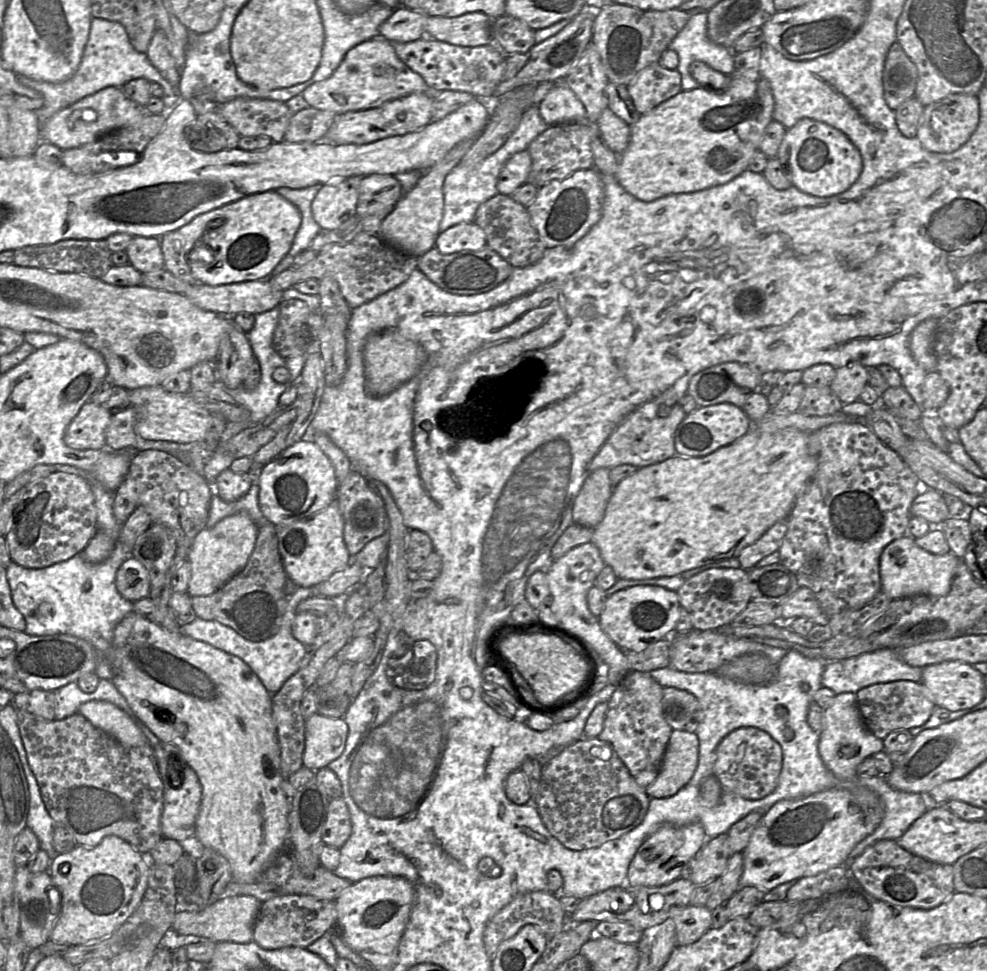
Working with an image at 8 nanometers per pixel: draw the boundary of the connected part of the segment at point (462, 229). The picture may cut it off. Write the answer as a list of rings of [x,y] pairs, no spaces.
[[[474,222],[460,223],[440,232],[435,247],[441,254],[452,254],[464,250],[480,250],[486,246],[484,231]]]

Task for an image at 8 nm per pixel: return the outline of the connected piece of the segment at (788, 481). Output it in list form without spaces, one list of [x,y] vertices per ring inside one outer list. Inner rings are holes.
[[[753,425],[751,430],[745,434],[744,436],[740,437],[733,443],[724,446],[715,452],[704,456],[704,457],[684,457],[680,456],[678,454],[674,455],[671,458],[668,458],[662,462],[655,463],[646,467],[638,468],[633,474],[630,476],[624,478],[622,481],[620,481],[614,488],[611,494],[611,497],[607,503],[607,507],[605,510],[604,517],[602,521],[593,529],[593,535],[591,542],[595,544],[595,546],[598,548],[600,555],[605,563],[605,565],[610,566],[617,579],[628,579],[628,580],[644,580],[644,579],[649,579],[649,578],[658,578],[658,577],[672,577],[675,575],[679,575],[682,572],[686,570],[690,570],[705,564],[721,561],[724,559],[728,558],[737,558],[740,554],[740,552],[747,547],[748,545],[753,544],[756,542],[772,525],[774,525],[777,521],[783,519],[783,518],[788,518],[796,500],[798,497],[803,493],[805,490],[806,486],[808,485],[809,481],[813,478],[817,467],[818,467],[818,458],[815,454],[811,453],[810,448],[809,448],[809,434],[811,432],[806,432],[806,431],[800,431],[794,428],[785,428],[780,431],[776,432],[767,432],[763,430],[756,429]]]

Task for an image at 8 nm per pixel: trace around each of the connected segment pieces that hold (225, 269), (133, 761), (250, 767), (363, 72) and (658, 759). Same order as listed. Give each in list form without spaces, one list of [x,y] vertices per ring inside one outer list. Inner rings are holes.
[[[269,190],[200,214],[177,230],[184,239],[184,254],[191,250],[205,255],[202,261],[189,261],[194,280],[218,286],[258,281],[271,274],[289,252],[300,225],[298,208],[275,190]]]
[[[17,708],[16,713],[28,763],[46,809],[55,825],[73,834],[77,846],[94,847],[104,837],[113,835],[129,842],[141,854],[146,854],[163,839],[163,783],[156,769],[152,746],[124,747],[80,713],[62,720],[46,720]]]
[[[134,611],[128,613],[116,626],[111,648],[100,655],[103,655],[104,659],[111,665],[111,680],[124,696],[137,718],[144,723],[159,741],[171,743],[178,747],[183,763],[190,766],[197,774],[202,791],[200,810],[196,819],[196,829],[193,838],[197,839],[204,848],[213,849],[228,860],[232,870],[232,881],[243,884],[251,884],[258,881],[263,871],[274,858],[278,854],[289,850],[288,814],[290,799],[296,791],[286,783],[280,771],[280,748],[272,718],[272,694],[241,658],[216,648],[207,642],[187,636],[181,631],[168,631]]]
[[[374,38],[351,48],[331,76],[313,83],[301,94],[310,107],[341,115],[349,111],[375,108],[412,93],[431,91],[423,78],[397,57],[392,43]]]
[[[630,671],[607,701],[603,728],[597,736],[611,744],[635,782],[643,788],[655,780],[672,732],[662,713],[662,690],[649,672]]]

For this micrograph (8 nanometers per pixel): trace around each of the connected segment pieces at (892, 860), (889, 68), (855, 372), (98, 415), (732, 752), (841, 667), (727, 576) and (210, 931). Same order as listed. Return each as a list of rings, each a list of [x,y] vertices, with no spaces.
[[[883,839],[868,846],[852,861],[850,877],[874,898],[900,907],[932,909],[955,892],[951,864],[939,864],[916,856],[893,839]]]
[[[895,41],[887,53],[882,74],[884,99],[889,108],[895,111],[905,101],[915,97],[917,80],[916,65]]]
[[[850,363],[836,368],[836,375],[829,388],[838,396],[843,404],[859,400],[859,396],[868,384],[866,366],[860,363]]]
[[[86,402],[64,434],[65,444],[78,450],[105,449],[106,432],[112,415],[103,405]]]
[[[740,727],[725,736],[716,747],[713,773],[723,790],[756,800],[770,794],[777,786],[782,769],[780,744],[767,732],[755,727]]]
[[[883,648],[853,658],[826,662],[821,679],[822,686],[839,694],[844,692],[857,693],[860,689],[875,683],[897,680],[910,680],[921,683],[923,668],[913,667],[903,662],[899,658],[897,650]]]
[[[710,568],[685,580],[676,591],[680,606],[690,615],[693,629],[714,630],[732,623],[752,599],[748,571],[739,568]]]
[[[253,896],[222,897],[201,911],[178,910],[172,928],[182,935],[195,935],[215,943],[246,944],[253,941],[253,928],[262,902]]]

